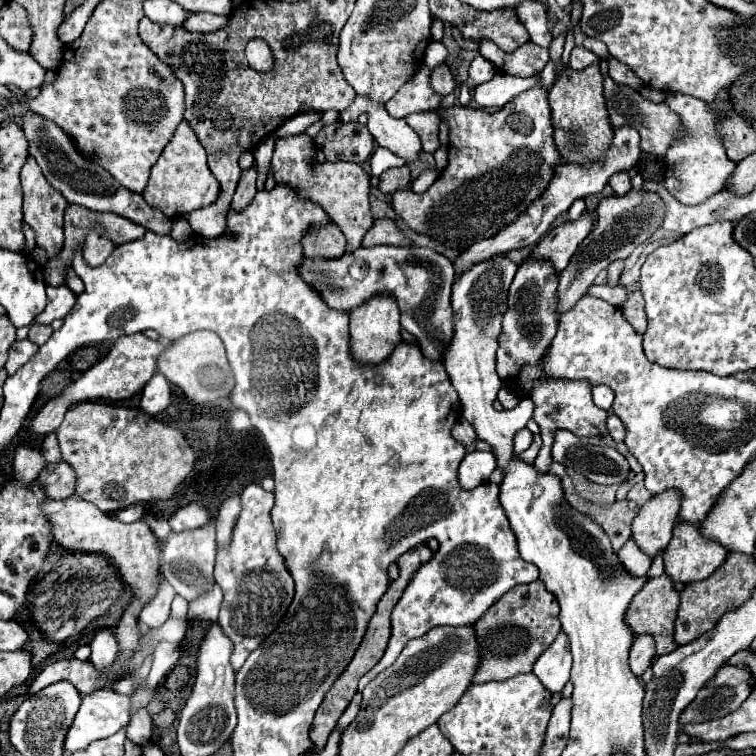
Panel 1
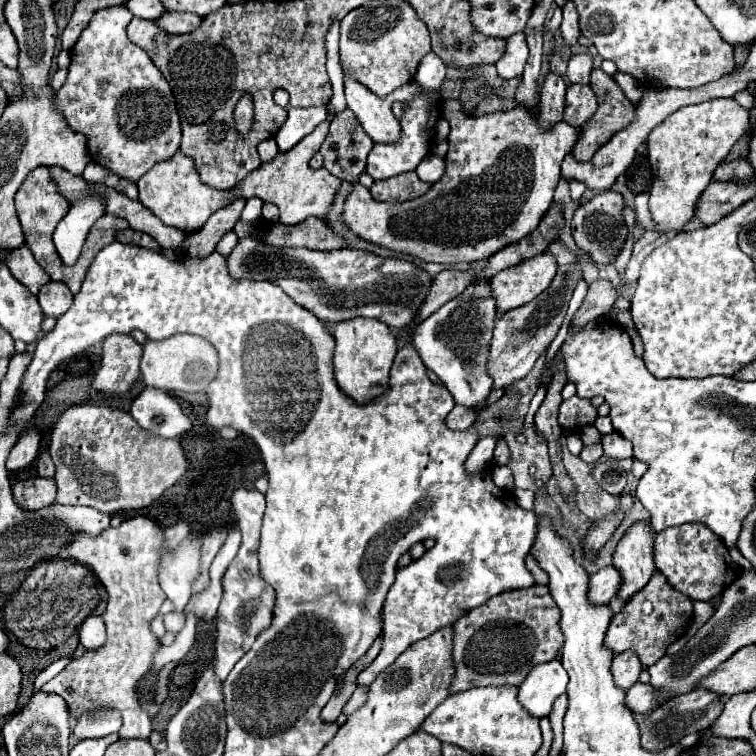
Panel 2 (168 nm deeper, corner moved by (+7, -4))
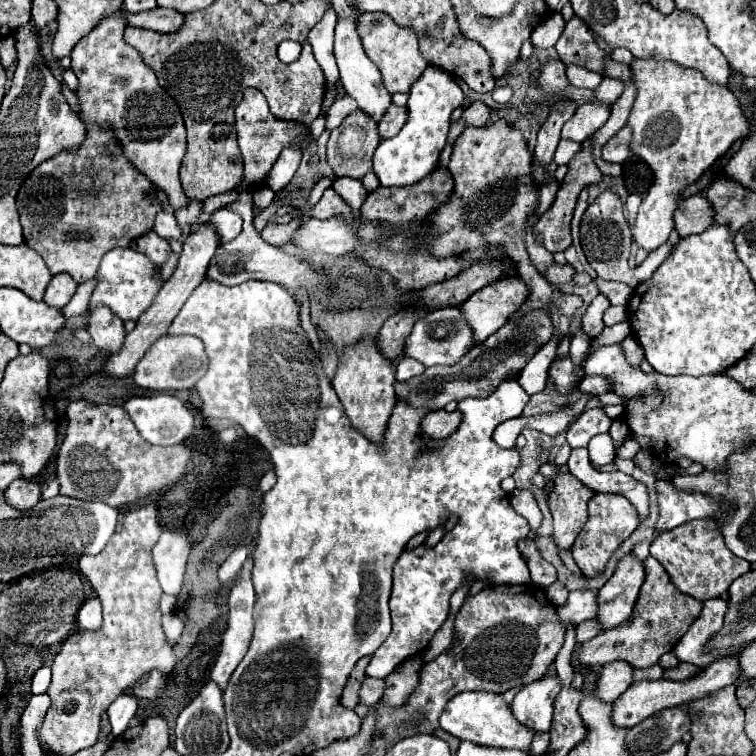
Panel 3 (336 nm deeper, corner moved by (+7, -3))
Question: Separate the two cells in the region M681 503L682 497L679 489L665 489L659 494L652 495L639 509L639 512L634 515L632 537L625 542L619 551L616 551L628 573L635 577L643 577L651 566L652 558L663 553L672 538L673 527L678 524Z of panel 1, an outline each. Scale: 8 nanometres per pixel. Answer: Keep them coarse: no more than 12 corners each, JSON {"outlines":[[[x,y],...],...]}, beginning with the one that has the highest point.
{"outlines":[[[679,489],[652,495],[632,523],[632,538],[652,557],[678,524]],[[632,537],[616,554],[635,577],[647,574],[653,558]]]}

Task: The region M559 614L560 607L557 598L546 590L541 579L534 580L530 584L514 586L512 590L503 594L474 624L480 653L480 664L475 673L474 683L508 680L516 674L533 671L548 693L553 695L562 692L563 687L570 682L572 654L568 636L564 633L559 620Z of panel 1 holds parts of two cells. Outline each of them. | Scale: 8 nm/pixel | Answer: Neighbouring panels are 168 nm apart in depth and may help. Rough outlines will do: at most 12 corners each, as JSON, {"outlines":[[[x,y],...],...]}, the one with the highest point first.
{"outlines":[[[541,579],[474,624],[474,683],[532,672],[562,629]],[[561,629],[532,668],[551,695],[570,682],[572,654]]]}

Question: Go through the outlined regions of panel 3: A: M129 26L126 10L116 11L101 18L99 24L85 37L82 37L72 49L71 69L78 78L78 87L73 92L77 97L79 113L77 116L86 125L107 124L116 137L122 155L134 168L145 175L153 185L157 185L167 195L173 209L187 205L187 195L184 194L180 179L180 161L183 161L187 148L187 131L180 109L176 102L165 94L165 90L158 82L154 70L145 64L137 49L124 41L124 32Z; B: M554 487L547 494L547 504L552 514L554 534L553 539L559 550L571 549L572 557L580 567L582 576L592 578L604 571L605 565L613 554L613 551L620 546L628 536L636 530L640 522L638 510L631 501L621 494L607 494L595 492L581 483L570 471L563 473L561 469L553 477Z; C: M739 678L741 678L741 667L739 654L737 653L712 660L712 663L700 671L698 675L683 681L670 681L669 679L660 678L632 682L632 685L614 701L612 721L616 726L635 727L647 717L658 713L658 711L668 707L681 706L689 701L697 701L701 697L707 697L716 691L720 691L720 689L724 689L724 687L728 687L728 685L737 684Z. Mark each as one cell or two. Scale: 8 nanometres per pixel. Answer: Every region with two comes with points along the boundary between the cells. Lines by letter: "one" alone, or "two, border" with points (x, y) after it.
A: one
B: two, border (595, 492), (587, 501), (587, 518), (574, 538), (571, 548)
C: one

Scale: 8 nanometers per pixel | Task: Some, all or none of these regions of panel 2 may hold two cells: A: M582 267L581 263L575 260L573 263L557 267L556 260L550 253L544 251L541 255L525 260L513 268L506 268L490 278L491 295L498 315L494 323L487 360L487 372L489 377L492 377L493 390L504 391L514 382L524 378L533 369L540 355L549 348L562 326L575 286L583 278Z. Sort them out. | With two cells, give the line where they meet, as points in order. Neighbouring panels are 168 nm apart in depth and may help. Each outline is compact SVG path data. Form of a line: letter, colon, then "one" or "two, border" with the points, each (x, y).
A: two, border (557, 267), (555, 276), (548, 285), (530, 301), (498, 316)

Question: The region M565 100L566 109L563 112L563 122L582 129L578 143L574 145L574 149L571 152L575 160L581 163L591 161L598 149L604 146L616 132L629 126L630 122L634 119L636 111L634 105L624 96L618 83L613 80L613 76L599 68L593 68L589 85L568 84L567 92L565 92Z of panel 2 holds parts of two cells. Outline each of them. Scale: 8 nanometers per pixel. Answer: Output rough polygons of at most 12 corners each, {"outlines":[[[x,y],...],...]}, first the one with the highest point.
{"outlines":[[[593,68],[599,106],[571,152],[591,161],[636,111],[613,76]],[[568,84],[563,122],[585,126],[599,106],[589,85]]]}

